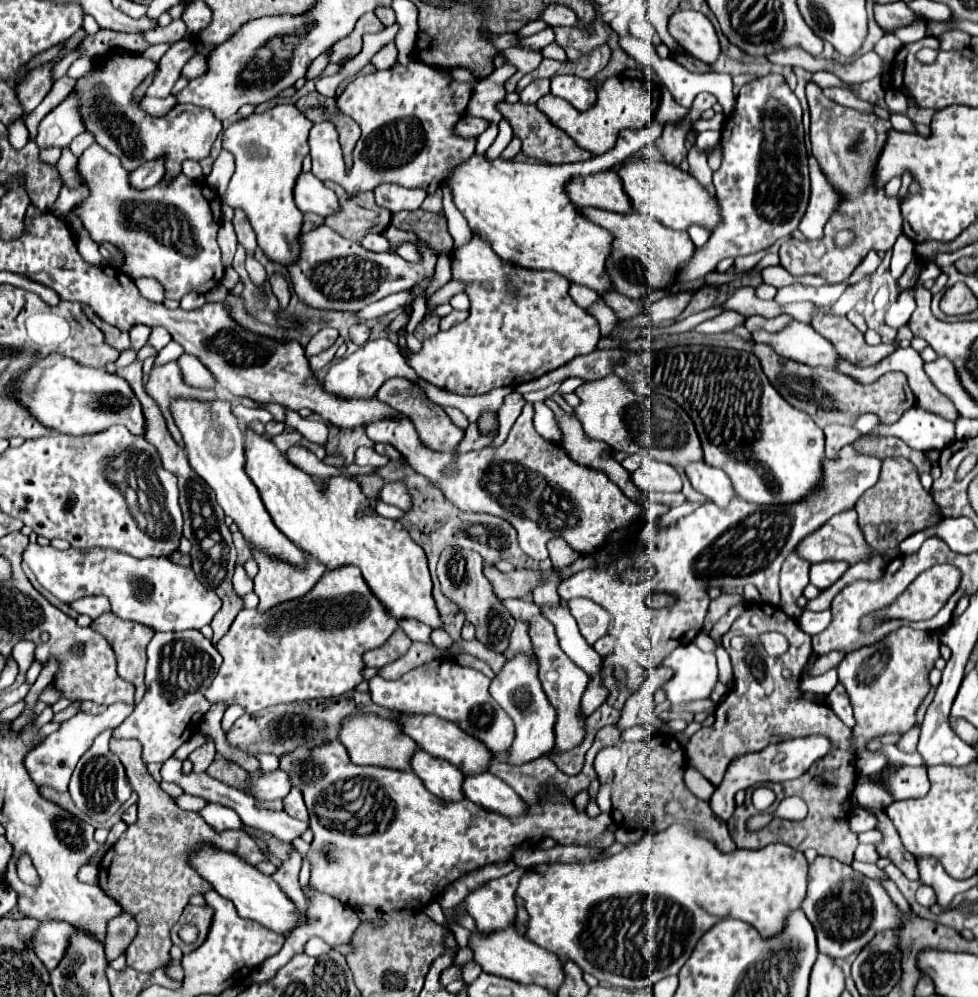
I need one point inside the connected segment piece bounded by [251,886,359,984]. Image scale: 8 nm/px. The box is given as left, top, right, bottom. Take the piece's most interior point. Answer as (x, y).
(335, 922)

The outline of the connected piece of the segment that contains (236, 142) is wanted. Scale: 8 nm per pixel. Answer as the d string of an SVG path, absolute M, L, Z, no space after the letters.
M279 104L261 114L233 122L223 132L223 148L233 152L235 172L223 194L225 204L245 210L257 234L259 248L275 262L287 266L297 258L297 236L303 214L293 202L293 186L301 174L303 158L309 154L307 138L313 124L297 112L295 104Z

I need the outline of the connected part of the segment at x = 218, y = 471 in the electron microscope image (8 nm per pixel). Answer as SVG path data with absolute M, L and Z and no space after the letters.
M175 398L169 406L171 416L177 428L183 434L185 452L191 468L215 490L219 506L225 510L225 516L231 516L239 526L241 534L253 548L261 548L275 558L293 560L293 564L301 564L301 550L283 536L283 532L271 522L267 508L255 488L255 484L245 476L245 454L243 454L243 432L239 428L239 420L231 412L231 404L227 400L189 400Z

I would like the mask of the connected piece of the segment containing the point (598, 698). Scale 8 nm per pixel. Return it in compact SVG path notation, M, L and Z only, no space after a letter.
M593 676L581 696L581 712L583 716L589 716L593 714L609 696L609 690L603 686L601 678L599 676Z

